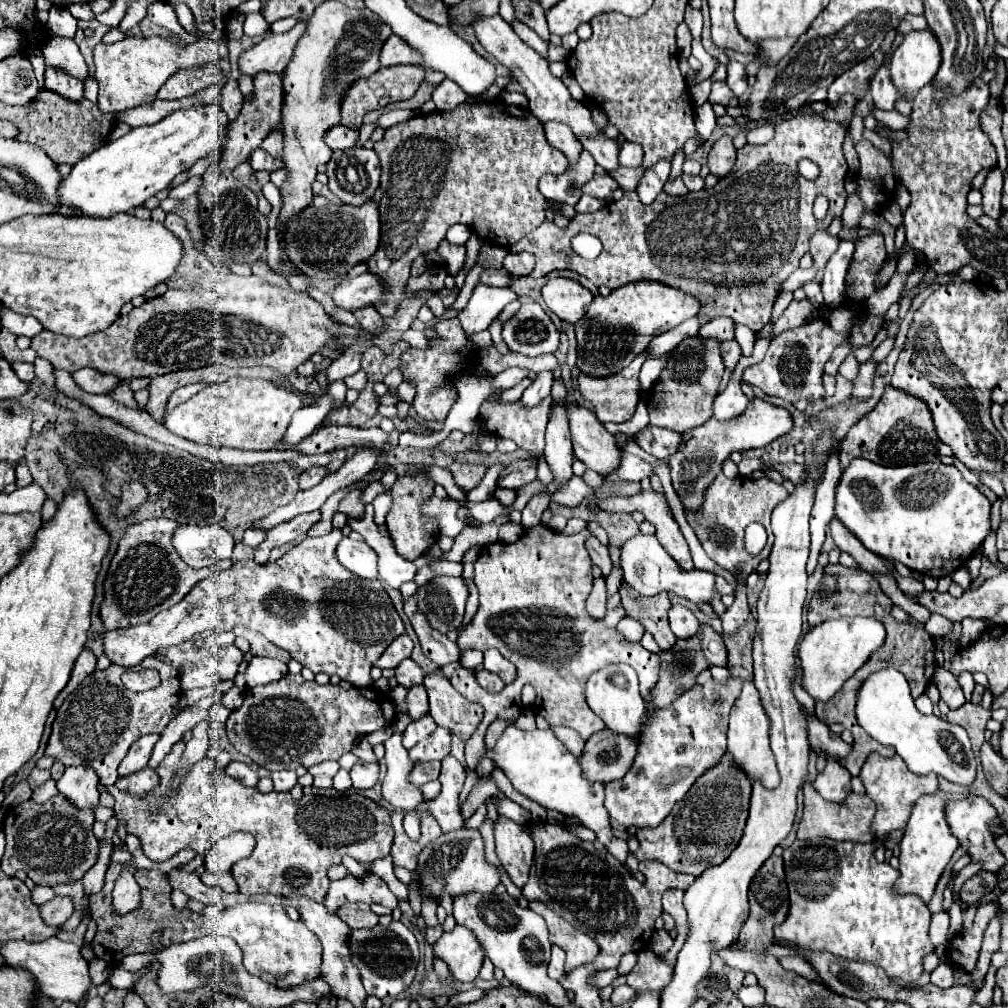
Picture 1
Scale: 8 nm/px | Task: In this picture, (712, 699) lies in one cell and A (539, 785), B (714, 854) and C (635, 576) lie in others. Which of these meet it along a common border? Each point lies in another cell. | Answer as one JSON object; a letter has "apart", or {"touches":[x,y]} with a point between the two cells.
{"A":{"touches":[604,804]},"B":{"touches":[685,793]},"C":"apart"}

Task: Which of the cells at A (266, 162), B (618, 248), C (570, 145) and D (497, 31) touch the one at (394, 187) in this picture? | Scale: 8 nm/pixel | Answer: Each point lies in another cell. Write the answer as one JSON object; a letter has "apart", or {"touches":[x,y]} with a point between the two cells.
{"A":"apart","B":{"touches":[526,234]},"C":{"touches":[554,146]},"D":{"touches":[534,115]}}

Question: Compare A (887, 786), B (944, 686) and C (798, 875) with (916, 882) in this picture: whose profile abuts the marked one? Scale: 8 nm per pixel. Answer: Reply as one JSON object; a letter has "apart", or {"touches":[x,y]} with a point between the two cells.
{"A":{"touches":[911,807]},"B":"apart","C":{"touches":[905,893]}}

